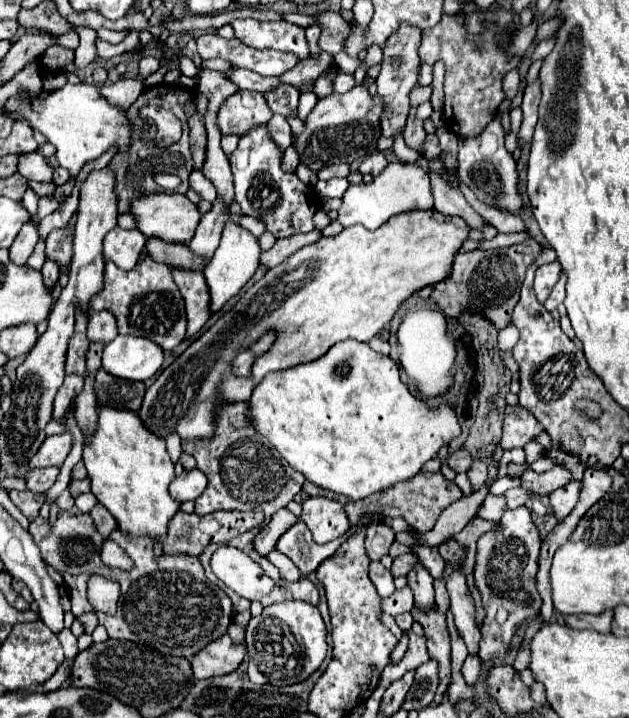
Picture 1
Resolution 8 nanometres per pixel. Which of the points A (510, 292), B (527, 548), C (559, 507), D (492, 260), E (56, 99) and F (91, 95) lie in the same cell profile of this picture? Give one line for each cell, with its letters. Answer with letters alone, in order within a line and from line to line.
A D
B
C
E F

